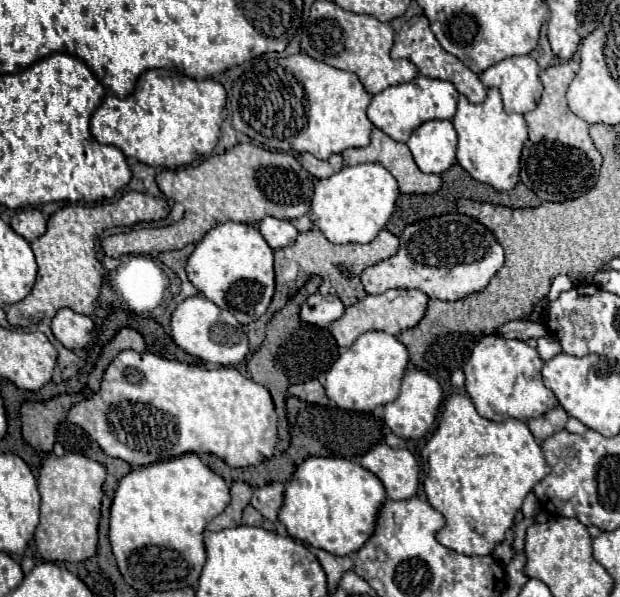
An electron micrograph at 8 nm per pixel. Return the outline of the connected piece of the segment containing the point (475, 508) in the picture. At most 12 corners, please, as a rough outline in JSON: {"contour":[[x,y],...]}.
{"contour":[[448,398],[422,450],[440,544],[486,556],[548,474],[522,420]]}

